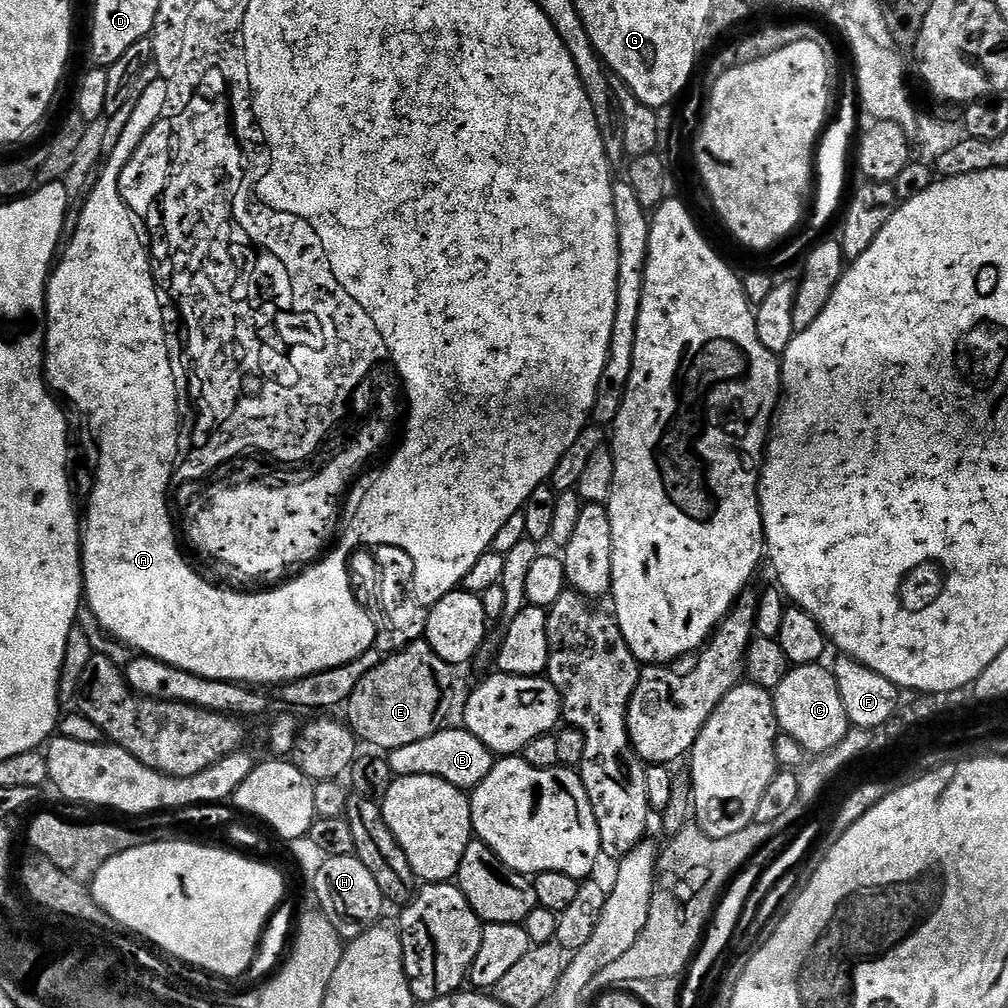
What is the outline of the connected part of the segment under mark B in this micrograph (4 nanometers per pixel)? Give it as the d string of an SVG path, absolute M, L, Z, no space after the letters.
M463 726L457 728L441 727L430 738L422 742L414 742L410 746L393 748L386 756L393 777L401 776L437 776L450 786L458 786L465 790L475 790L492 772L494 754L474 734L470 734Z

